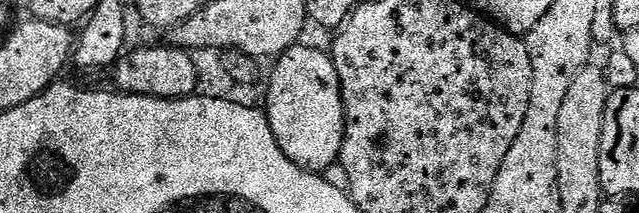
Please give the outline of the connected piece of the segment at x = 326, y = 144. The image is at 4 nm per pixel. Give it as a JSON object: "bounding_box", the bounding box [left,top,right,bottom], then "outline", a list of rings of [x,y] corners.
{"bounding_box":[265,43,344,174],"outline":[[[298,43],[274,62],[268,78],[265,114],[278,147],[294,164],[315,174],[338,162],[344,143],[343,91],[330,54]]]}

